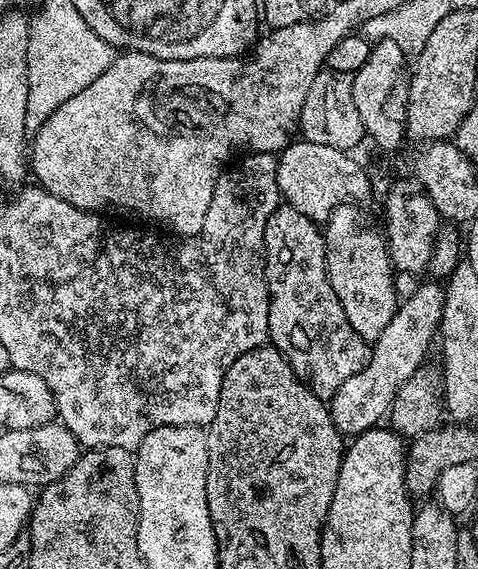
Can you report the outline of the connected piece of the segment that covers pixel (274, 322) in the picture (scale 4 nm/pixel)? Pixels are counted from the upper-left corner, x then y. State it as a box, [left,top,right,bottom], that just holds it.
[263,206,369,398]

